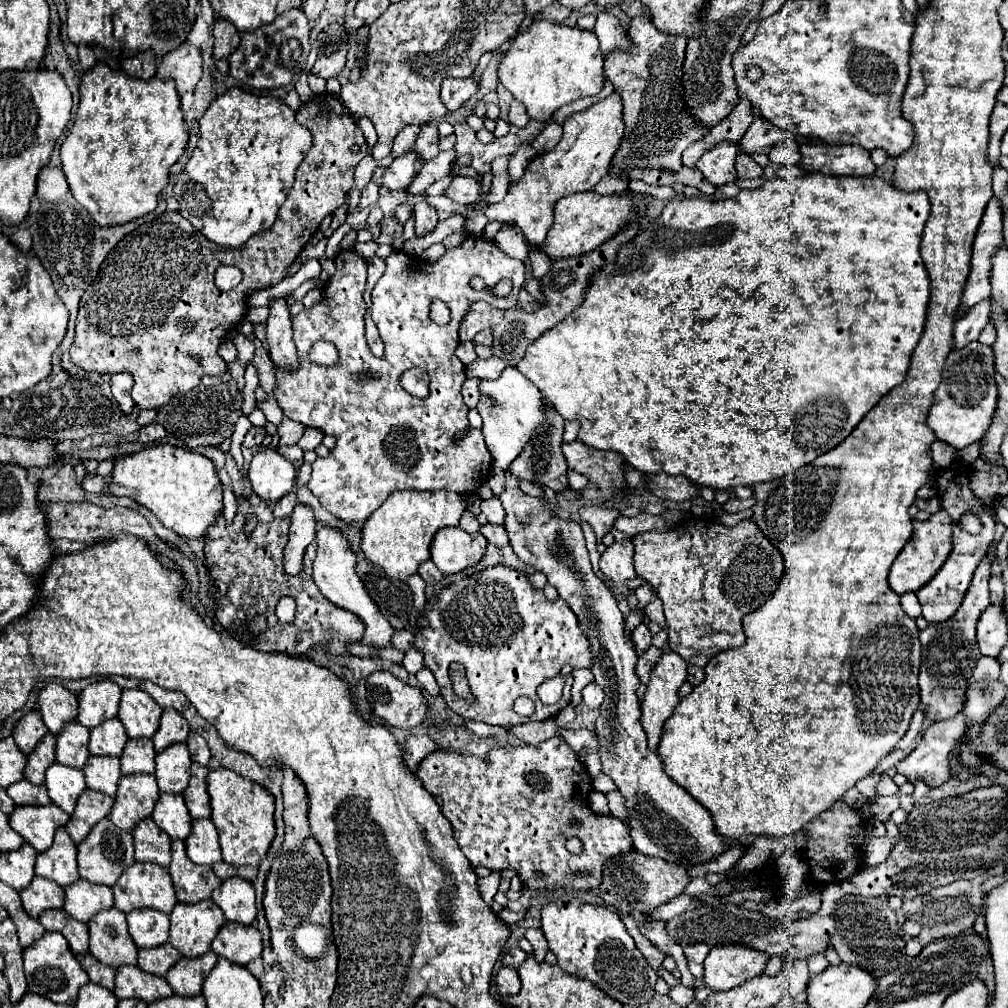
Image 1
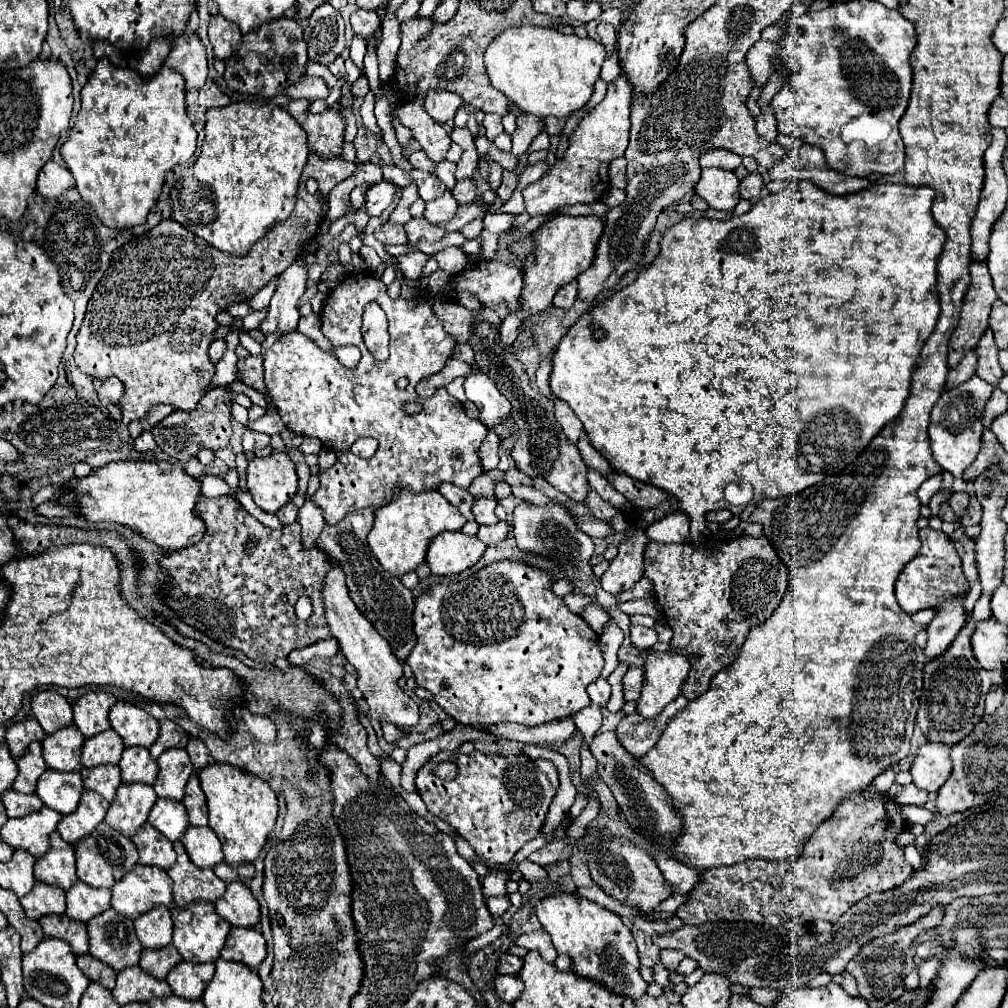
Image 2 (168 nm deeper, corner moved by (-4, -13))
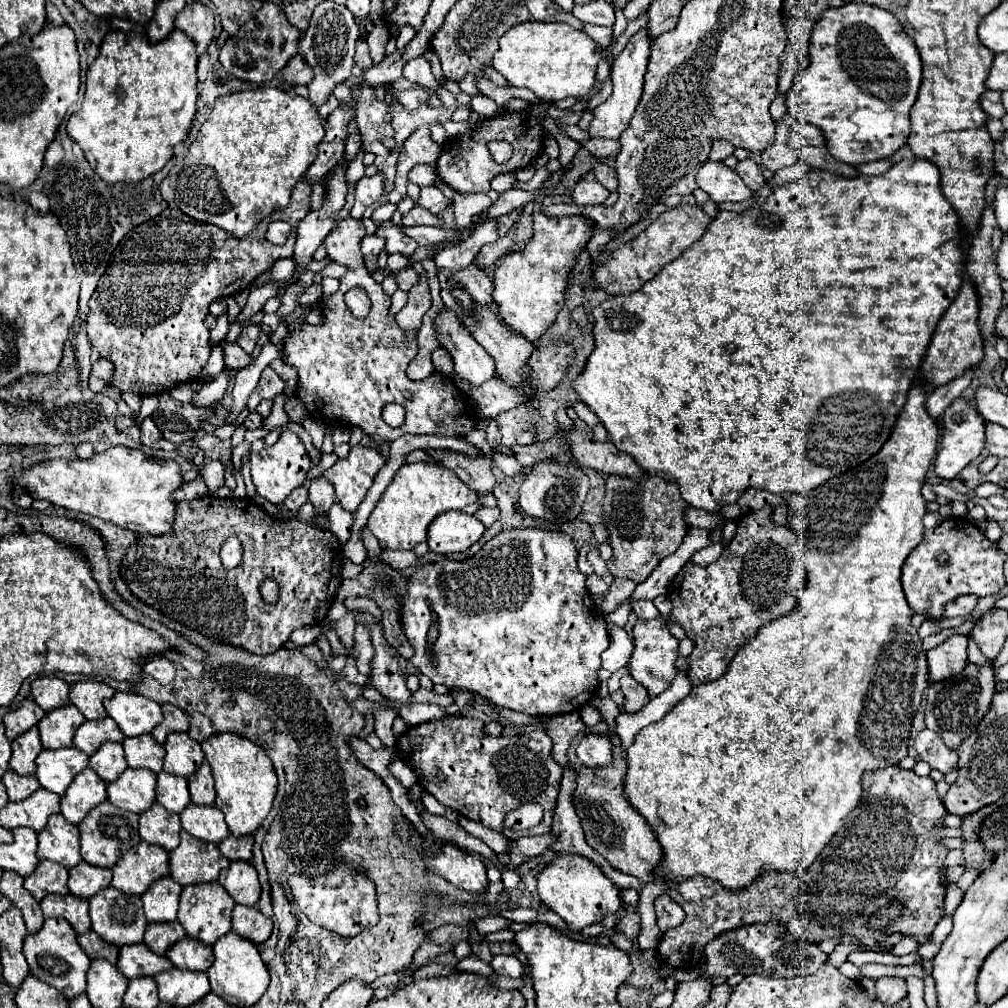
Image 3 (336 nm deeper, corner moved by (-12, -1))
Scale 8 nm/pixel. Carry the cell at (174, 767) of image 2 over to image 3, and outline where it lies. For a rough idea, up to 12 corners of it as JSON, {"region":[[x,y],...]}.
{"region":[[169,733],[163,771],[189,777],[203,749],[187,733]]}

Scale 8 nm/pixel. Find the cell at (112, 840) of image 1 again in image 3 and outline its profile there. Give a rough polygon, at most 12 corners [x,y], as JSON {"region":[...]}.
{"region":[[103,801],[79,823],[83,861],[113,867],[139,815]]}

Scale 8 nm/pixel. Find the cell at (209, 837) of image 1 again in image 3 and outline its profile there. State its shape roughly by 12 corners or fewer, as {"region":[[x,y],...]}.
{"region":[[189,805],[181,825],[193,837],[219,845],[229,837],[215,805]]}

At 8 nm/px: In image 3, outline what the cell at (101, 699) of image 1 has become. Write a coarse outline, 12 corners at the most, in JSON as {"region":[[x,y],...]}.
{"region":[[95,681],[71,687],[71,703],[85,719],[103,719],[103,699],[117,689]]}

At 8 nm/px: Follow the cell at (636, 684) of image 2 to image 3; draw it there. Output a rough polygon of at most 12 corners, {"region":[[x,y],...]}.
{"region":[[631,675],[621,677],[623,709],[639,711],[649,701],[647,689]]}

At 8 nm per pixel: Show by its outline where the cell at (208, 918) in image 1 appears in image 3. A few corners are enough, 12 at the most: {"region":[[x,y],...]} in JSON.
{"region":[[217,881],[187,885],[179,923],[213,945],[231,931],[235,901]]}

